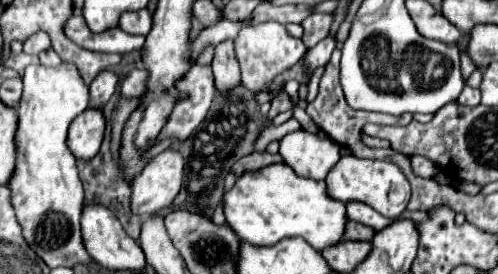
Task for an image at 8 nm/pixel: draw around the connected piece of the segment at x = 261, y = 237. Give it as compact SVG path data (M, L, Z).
M286 163L244 173L232 191L224 195L224 215L236 235L256 247L270 247L280 239L302 237L316 251L340 243L344 239L344 223L348 221L346 205L328 195L324 181L300 177Z

